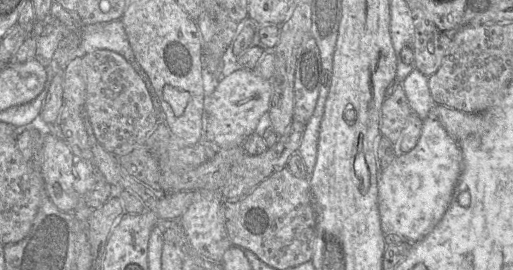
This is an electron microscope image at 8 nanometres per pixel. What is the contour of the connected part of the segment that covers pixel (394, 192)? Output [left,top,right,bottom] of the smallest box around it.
[378,110,462,242]

